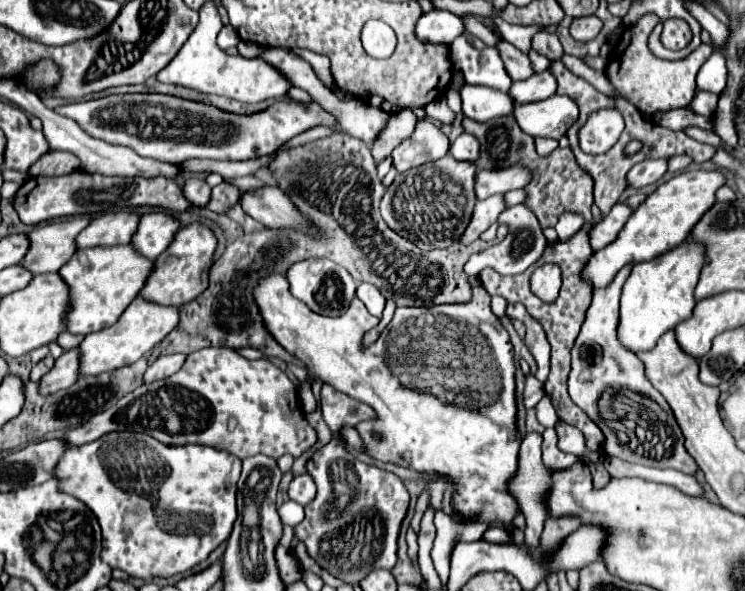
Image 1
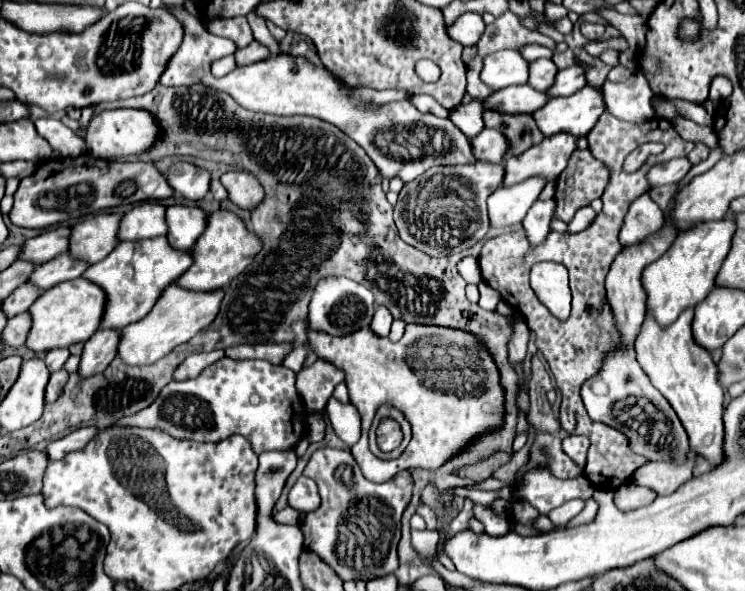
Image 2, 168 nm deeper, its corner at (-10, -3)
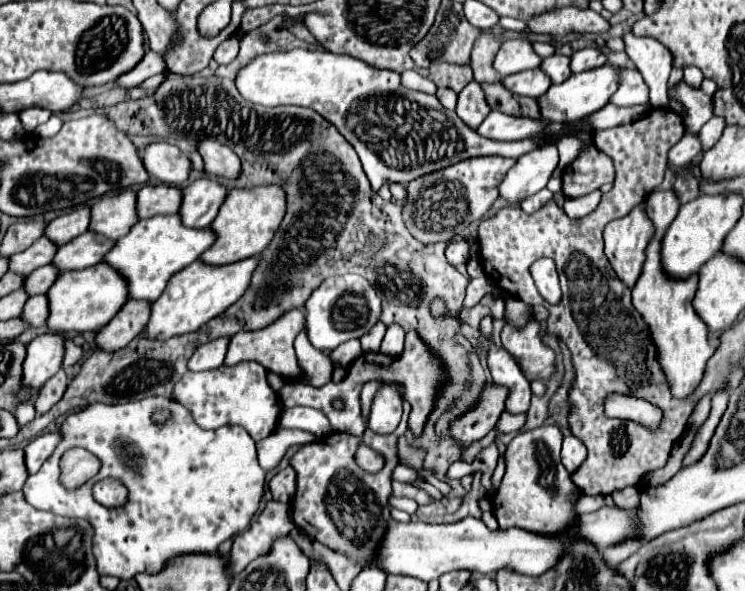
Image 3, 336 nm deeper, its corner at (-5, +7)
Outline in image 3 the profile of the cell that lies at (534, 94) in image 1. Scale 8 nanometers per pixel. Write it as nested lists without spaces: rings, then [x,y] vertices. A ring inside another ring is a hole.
[[[583,48],[571,56],[571,70],[585,72],[591,68],[599,68],[607,62],[607,56],[599,48]]]

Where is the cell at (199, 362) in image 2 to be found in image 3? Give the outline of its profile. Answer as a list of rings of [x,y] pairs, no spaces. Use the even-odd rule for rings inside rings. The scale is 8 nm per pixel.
[[[225,336],[225,338],[217,338],[217,340],[211,340],[211,342],[199,346],[197,352],[189,360],[189,370],[203,372],[203,370],[219,368],[219,364],[223,364],[223,360],[225,360],[227,344],[229,344],[229,338]]]

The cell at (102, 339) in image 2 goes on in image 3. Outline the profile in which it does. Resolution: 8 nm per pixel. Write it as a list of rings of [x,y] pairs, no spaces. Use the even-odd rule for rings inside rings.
[[[129,300],[111,320],[111,324],[107,324],[97,332],[95,338],[97,346],[107,352],[125,348],[135,336],[139,336],[145,330],[149,316],[151,316],[151,302]]]

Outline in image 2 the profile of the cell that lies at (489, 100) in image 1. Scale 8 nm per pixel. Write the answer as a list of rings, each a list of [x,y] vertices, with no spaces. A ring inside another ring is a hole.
[[[522,84],[494,92],[486,100],[482,100],[482,106],[486,110],[498,110],[506,114],[532,114],[534,110],[544,106],[544,102],[548,102],[548,96],[544,92],[532,90],[528,84]]]

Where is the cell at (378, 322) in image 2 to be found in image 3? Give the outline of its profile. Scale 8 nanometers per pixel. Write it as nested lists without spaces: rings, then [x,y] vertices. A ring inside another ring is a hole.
[[[375,324],[375,328],[371,328],[371,332],[367,336],[361,338],[361,346],[365,352],[379,352],[381,340],[385,336],[385,324]]]

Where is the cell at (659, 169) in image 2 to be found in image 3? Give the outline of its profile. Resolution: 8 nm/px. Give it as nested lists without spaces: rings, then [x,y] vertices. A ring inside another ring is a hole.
[[[687,132],[669,152],[669,162],[675,164],[675,166],[681,166],[681,164],[687,164],[691,160],[695,160],[703,150],[703,144],[699,140],[697,134],[691,134]]]

